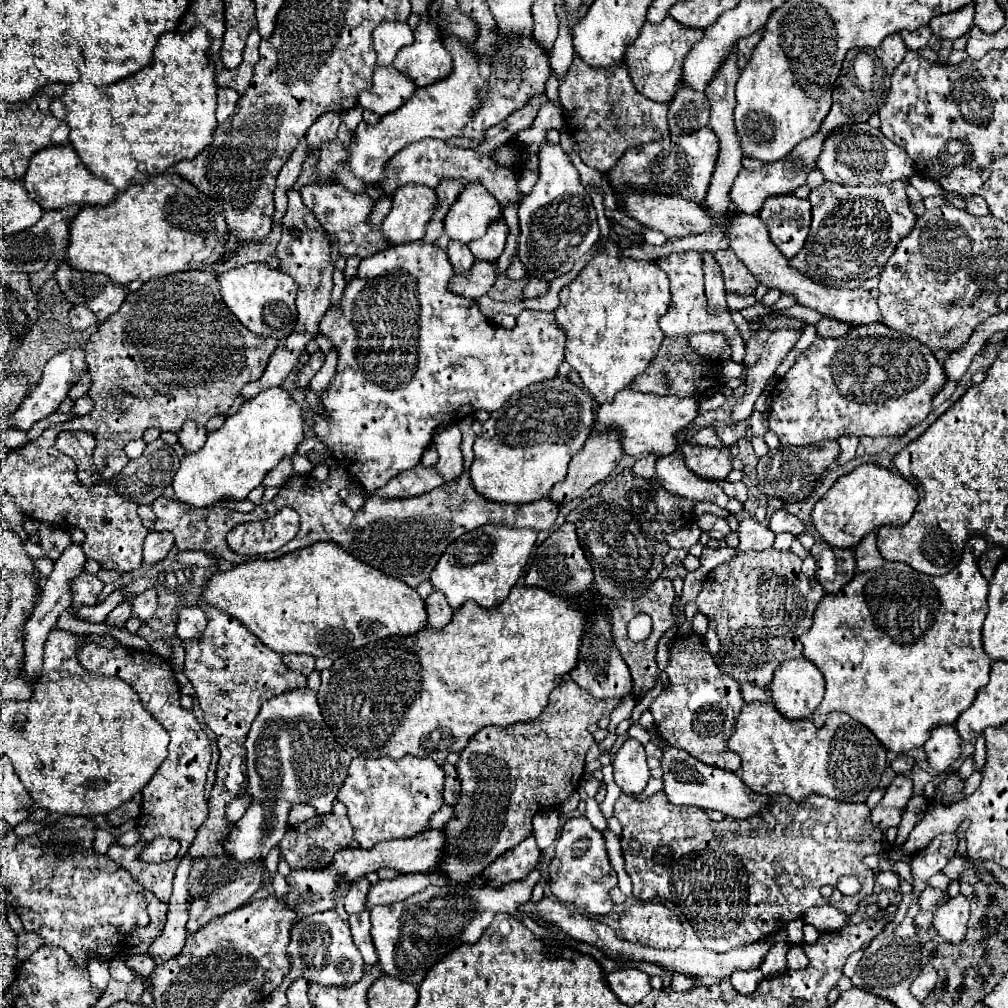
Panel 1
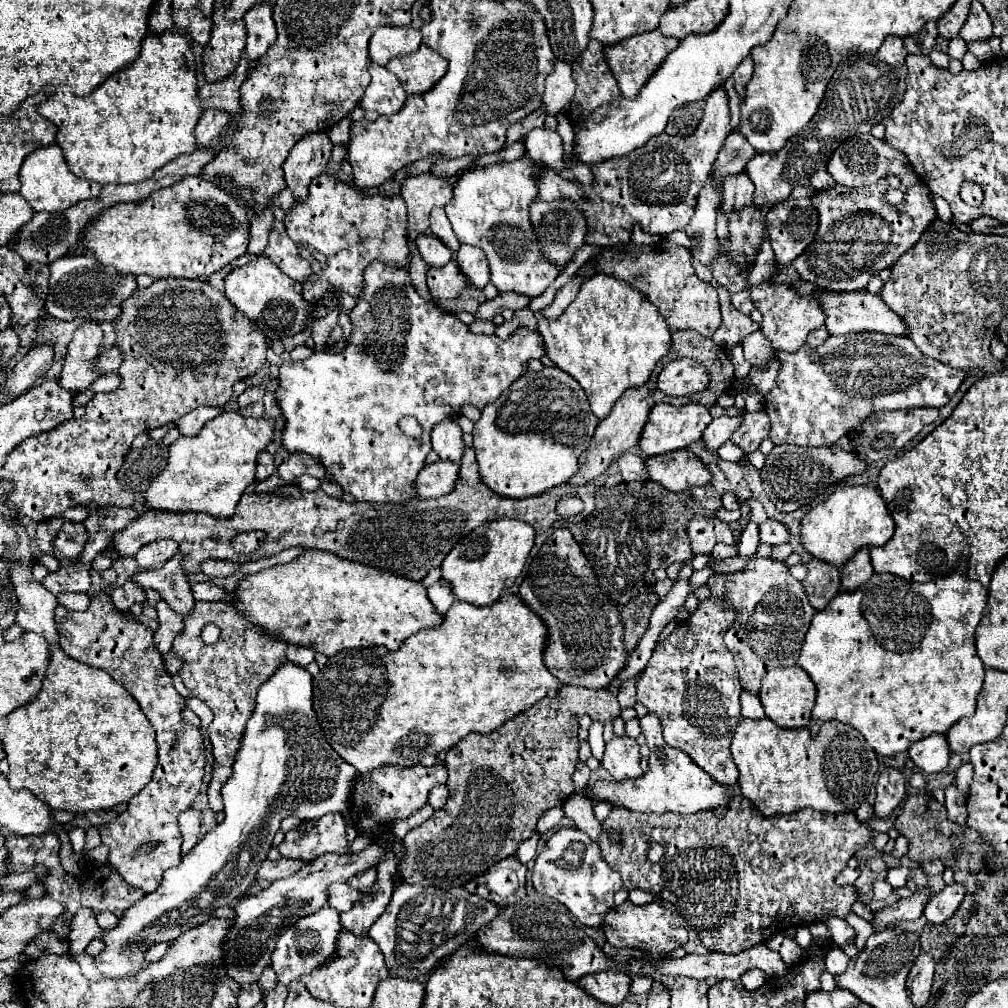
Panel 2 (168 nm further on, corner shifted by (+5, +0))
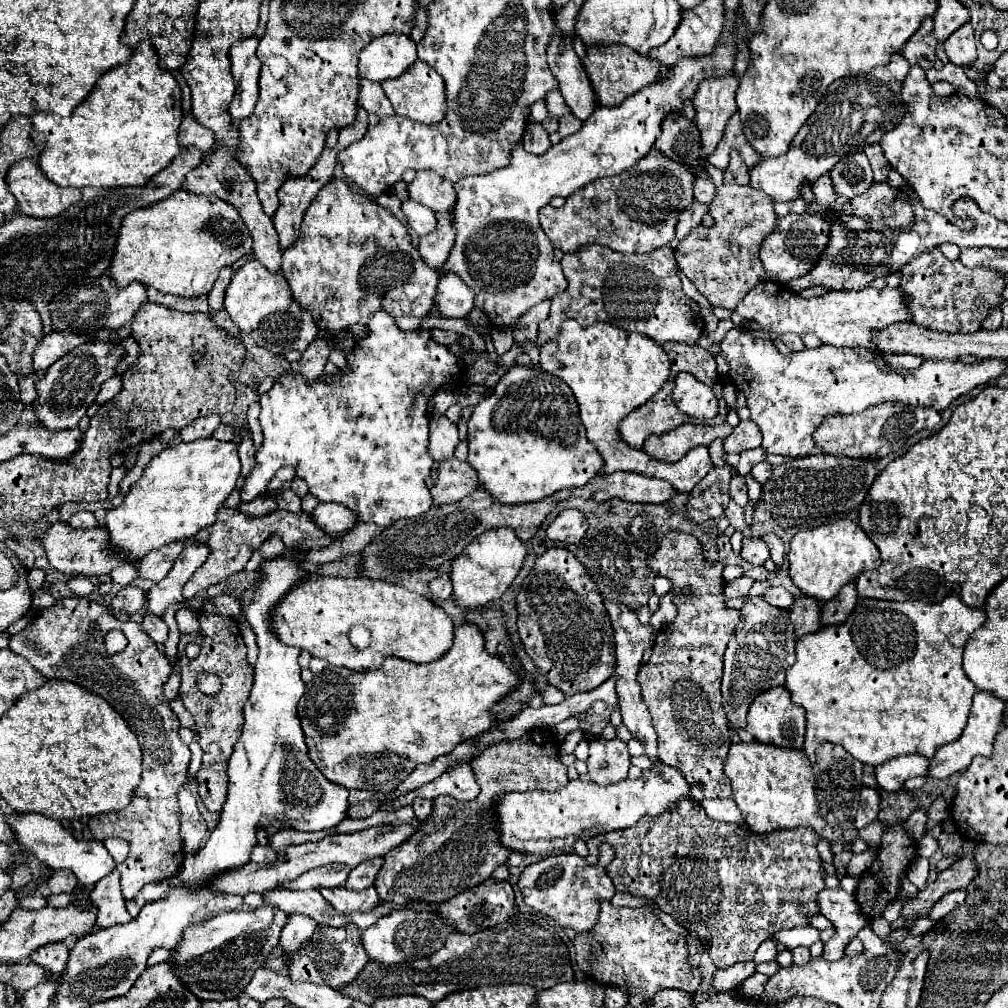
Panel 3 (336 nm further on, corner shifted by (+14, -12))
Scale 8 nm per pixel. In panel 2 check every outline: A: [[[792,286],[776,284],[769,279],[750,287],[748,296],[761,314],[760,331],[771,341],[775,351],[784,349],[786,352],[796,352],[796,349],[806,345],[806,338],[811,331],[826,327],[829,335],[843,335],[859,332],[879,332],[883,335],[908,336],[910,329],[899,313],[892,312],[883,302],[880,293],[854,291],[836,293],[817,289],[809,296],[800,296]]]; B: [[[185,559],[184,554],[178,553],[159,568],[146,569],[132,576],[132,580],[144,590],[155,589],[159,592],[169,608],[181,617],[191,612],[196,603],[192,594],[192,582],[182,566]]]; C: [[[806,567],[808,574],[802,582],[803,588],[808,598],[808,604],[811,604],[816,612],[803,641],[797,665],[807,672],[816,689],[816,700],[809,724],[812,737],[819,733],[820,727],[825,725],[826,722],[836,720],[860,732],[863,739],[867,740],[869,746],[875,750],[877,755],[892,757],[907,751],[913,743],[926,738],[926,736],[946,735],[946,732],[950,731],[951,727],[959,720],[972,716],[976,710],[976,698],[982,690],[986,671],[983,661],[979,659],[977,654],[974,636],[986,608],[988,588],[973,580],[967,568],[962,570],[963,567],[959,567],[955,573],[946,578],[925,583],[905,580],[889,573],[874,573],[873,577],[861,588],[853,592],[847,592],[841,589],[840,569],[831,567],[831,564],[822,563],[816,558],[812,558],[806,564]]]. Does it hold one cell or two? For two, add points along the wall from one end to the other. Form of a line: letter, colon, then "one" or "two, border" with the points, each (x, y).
A: two, border (814, 292), (820, 297), (821, 306), (825, 310), (824, 326)
B: one
C: two, border (841, 589), (828, 605), (816, 611)

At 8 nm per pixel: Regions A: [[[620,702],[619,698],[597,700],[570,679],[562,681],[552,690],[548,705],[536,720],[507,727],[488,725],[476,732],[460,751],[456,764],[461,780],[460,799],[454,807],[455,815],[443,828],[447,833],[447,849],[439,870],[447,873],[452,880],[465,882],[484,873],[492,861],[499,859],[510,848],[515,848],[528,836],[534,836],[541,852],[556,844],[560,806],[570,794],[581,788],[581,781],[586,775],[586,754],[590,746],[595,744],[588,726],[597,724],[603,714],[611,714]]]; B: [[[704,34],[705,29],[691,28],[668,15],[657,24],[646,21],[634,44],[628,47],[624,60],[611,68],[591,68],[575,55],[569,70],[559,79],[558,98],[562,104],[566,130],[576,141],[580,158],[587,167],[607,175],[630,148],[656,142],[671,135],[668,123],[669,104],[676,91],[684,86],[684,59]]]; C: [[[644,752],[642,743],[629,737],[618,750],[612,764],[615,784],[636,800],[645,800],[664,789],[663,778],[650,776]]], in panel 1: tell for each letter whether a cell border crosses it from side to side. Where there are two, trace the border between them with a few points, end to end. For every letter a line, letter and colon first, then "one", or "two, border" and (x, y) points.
A: two, border (558, 809), (556, 807), (540, 809), (531, 820), (533, 834)
B: two, border (623, 61), (627, 66), (631, 82), (641, 93), (654, 101), (668, 105)
C: two, border (650, 776), (639, 793), (630, 795)

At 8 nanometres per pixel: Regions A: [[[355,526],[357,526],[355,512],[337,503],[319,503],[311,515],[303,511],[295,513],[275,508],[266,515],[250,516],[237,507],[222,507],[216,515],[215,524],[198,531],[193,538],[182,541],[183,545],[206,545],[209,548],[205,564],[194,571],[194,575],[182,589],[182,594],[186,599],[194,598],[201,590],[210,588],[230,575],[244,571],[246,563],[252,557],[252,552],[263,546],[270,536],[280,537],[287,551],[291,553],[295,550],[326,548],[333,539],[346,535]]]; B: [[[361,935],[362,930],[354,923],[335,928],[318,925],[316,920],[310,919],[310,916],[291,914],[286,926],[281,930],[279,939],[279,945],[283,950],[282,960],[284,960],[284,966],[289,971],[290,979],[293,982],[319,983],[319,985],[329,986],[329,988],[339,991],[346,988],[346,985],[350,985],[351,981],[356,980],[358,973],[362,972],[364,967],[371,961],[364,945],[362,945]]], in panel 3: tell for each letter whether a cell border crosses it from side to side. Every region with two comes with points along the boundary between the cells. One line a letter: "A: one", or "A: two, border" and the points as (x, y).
A: two, border (311, 515), (315, 523), (333, 538)
B: two, border (318, 925), (310, 938), (288, 959), (287, 966)

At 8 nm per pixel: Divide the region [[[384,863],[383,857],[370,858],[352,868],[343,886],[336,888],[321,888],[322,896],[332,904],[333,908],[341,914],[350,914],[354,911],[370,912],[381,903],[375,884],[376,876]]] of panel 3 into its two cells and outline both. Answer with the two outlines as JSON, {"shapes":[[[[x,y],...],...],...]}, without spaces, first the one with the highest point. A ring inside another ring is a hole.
{"shapes":[[[[383,857],[370,858],[352,868],[343,887],[352,891],[371,888],[375,884],[376,876],[384,863]]],[[[372,885],[361,891],[352,891],[346,887],[321,888],[322,896],[332,904],[333,908],[341,914],[350,914],[354,911],[370,912],[381,903],[377,889]]]]}

